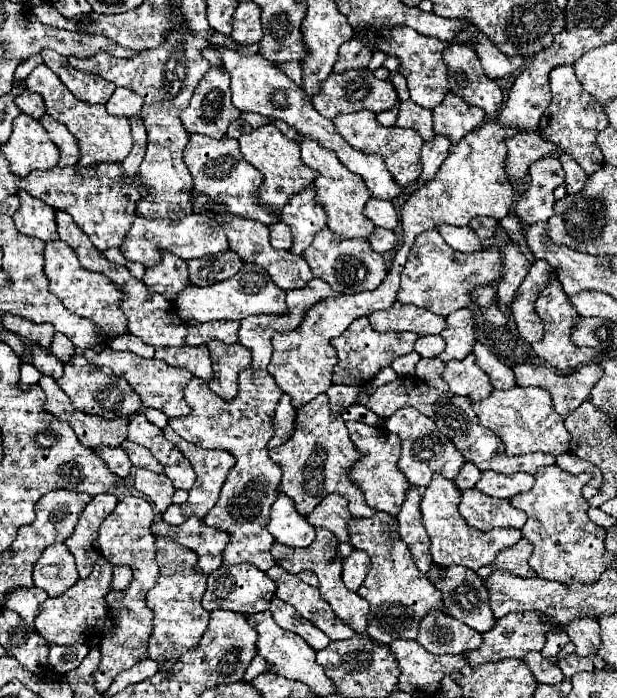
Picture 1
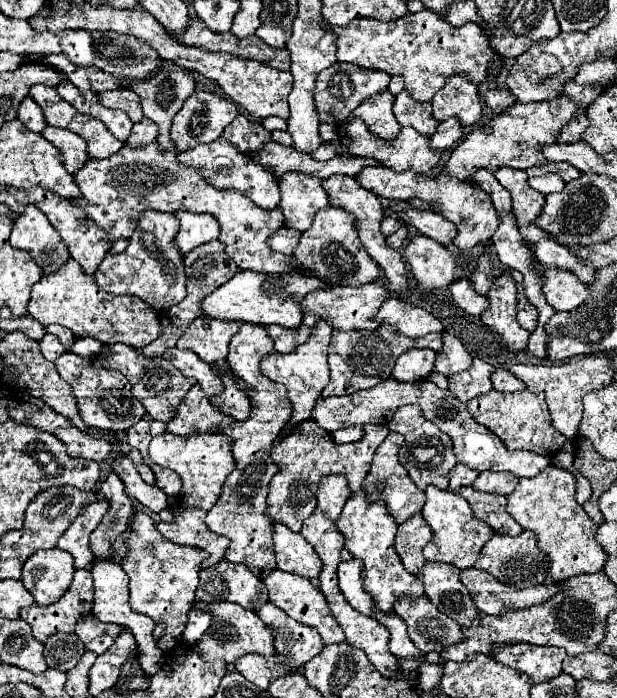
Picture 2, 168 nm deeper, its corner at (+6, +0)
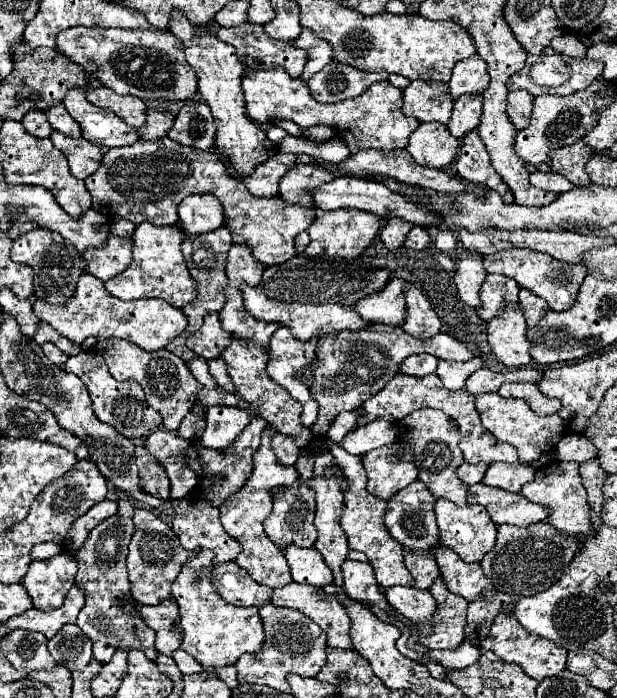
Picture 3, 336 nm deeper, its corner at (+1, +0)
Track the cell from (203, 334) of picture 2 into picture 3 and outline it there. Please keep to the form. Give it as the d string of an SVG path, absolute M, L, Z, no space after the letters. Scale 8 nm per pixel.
M212 312L204 318L204 324L198 332L194 332L186 346L190 350L194 350L200 358L206 358L206 360L212 360L216 356L220 356L222 348L226 348L230 344L232 336L230 332L226 332L218 320L218 314Z

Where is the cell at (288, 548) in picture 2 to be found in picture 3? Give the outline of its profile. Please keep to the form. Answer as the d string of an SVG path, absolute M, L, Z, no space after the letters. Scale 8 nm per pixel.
M286 548L286 560L292 570L292 578L298 584L310 584L316 588L324 588L332 584L332 570L326 566L320 552L314 548Z

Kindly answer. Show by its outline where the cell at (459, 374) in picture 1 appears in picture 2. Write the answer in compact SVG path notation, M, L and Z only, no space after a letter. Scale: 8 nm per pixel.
M473 358L469 370L459 372L457 376L449 376L449 390L455 394L455 398L459 398L461 402L467 402L493 388L489 380L491 372L493 372L491 364L479 358Z

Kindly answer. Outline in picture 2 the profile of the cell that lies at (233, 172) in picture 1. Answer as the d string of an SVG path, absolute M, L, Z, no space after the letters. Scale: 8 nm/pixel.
M219 138L209 144L199 144L197 148L179 152L177 158L183 166L197 168L199 176L203 180L207 180L207 184L211 184L219 190L237 190L243 196L251 198L263 210L273 210L279 206L279 186L277 186L275 178L271 176L271 172L265 170L261 164L249 160L247 154L237 152L237 148L231 142L227 142L225 138Z

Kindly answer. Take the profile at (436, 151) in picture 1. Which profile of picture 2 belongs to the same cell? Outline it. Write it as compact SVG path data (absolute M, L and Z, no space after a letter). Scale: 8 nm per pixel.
M445 120L437 126L435 134L429 138L429 146L433 150L445 152L451 150L451 146L463 136L463 126L457 120Z

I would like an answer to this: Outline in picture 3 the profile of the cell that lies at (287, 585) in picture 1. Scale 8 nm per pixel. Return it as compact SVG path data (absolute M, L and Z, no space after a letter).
M290 582L288 586L274 590L272 604L296 608L308 618L312 618L326 632L330 648L352 648L350 618L346 608L322 588Z

